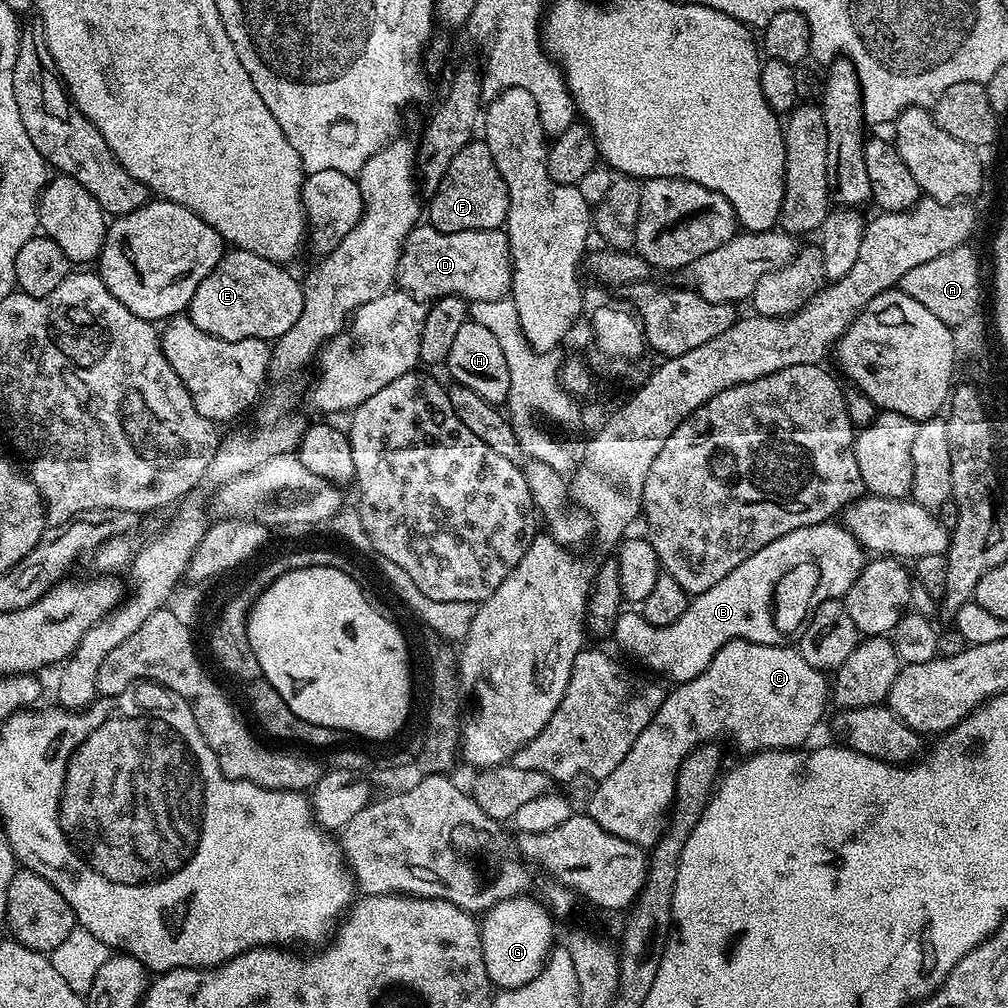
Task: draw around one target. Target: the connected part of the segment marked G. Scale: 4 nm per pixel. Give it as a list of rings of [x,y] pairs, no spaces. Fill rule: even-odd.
[[[525,894],[498,902],[483,913],[479,921],[486,974],[497,989],[526,986],[544,969],[548,953],[554,947],[554,917],[539,899],[531,900],[530,897],[531,895]]]

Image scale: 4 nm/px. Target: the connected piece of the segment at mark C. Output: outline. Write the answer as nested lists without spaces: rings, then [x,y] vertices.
[[[730,640],[716,654],[712,661],[705,668],[704,673],[698,674],[692,681],[677,683],[664,697],[662,706],[658,706],[658,710],[654,714],[654,718],[650,718],[650,722],[646,726],[646,730],[642,730],[642,734],[638,734],[638,738],[634,738],[634,746],[630,750],[630,754],[626,754],[626,758],[622,758],[622,762],[618,762],[618,766],[614,766],[614,770],[610,770],[610,774],[606,774],[606,778],[602,778],[595,785],[596,788],[592,792],[592,797],[588,800],[587,815],[594,818],[594,822],[598,822],[598,826],[602,826],[602,830],[606,830],[610,834],[614,834],[618,838],[626,838],[626,842],[637,844],[642,849],[651,850],[652,847],[659,842],[661,836],[666,831],[666,821],[670,815],[670,809],[673,800],[676,798],[676,775],[682,763],[695,748],[702,744],[719,741],[719,736],[732,736],[732,740],[738,747],[744,751],[744,754],[755,754],[757,752],[778,752],[781,750],[796,750],[808,740],[808,735],[816,728],[816,723],[824,716],[824,707],[830,704],[830,680],[828,680],[823,671],[814,666],[810,666],[810,662],[806,662],[806,658],[802,658],[802,654],[795,647],[781,645],[762,645],[755,644],[746,640]]]

